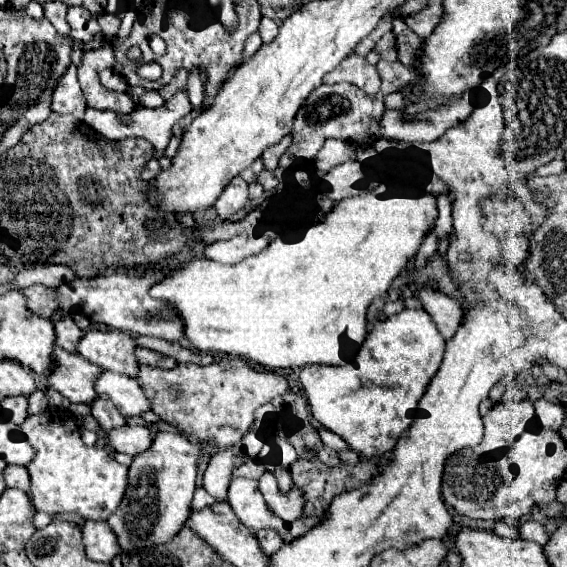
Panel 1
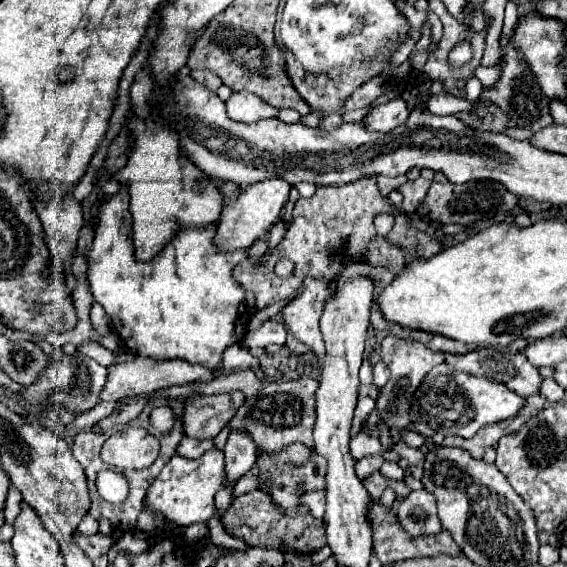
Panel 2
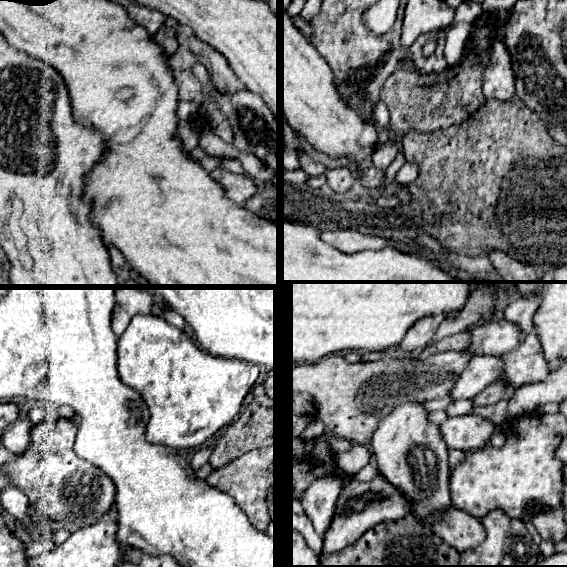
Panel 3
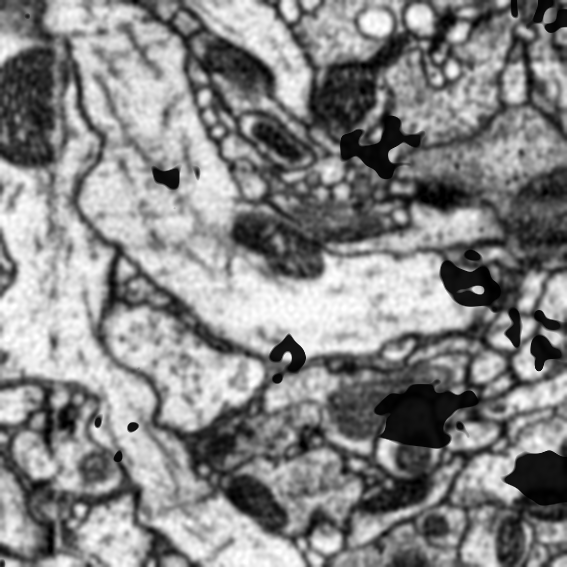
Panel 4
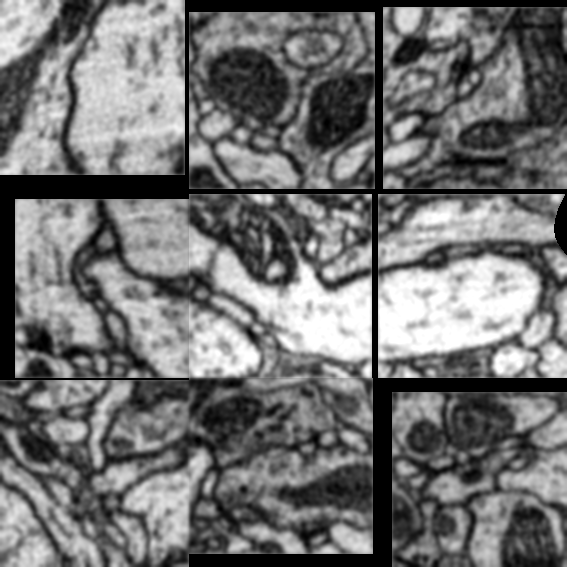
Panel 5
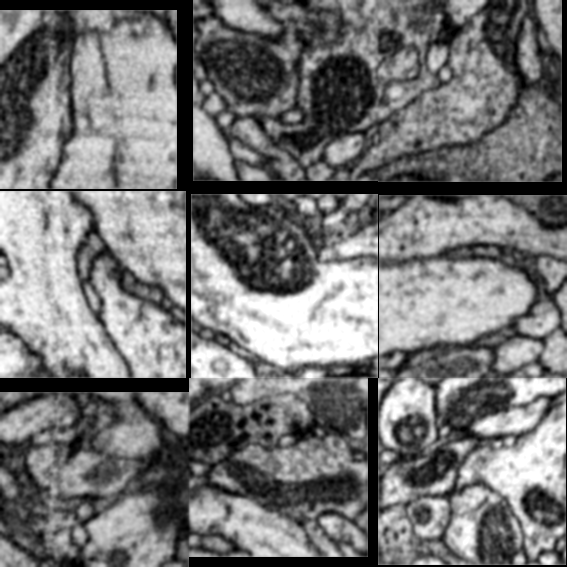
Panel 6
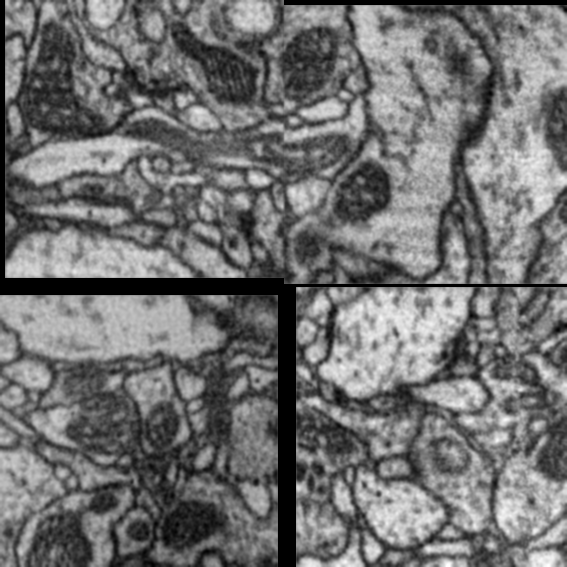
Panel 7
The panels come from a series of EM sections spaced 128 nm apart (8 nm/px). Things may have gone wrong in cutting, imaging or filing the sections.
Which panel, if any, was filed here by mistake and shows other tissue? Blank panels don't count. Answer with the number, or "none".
none

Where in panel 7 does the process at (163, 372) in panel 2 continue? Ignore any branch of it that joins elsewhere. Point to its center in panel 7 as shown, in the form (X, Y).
(463, 395)

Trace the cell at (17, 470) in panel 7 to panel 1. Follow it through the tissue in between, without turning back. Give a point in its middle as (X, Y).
(65, 476)

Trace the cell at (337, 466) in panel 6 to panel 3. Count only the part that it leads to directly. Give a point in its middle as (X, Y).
(251, 479)

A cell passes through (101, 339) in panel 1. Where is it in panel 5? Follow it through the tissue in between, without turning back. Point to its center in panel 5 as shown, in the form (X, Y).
(540, 329)

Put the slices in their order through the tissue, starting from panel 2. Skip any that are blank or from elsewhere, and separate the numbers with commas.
2, 7, 5, 6, 4, 3, 1

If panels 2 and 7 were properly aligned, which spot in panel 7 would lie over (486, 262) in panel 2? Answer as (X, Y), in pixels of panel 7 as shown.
(88, 257)

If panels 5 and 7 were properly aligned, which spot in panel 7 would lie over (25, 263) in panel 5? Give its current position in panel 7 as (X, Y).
(525, 262)

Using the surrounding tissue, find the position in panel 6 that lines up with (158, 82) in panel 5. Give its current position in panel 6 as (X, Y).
(151, 99)

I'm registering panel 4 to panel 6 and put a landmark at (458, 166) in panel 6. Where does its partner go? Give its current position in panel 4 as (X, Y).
(468, 171)

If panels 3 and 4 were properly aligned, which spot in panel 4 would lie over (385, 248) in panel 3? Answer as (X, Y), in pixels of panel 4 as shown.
(379, 253)

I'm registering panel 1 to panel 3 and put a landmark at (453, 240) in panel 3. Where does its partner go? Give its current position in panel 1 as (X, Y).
(114, 245)

